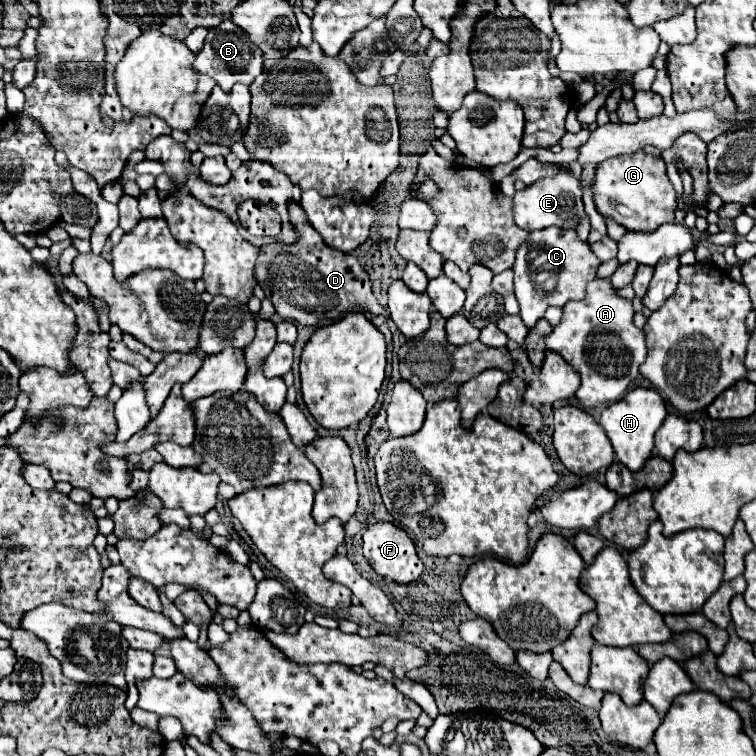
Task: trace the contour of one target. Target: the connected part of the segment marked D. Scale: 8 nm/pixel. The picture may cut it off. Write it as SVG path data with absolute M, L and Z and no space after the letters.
M288 202L290 222L294 232L298 234L296 242L270 242L260 248L260 256L256 260L256 280L264 288L266 298L272 300L276 312L282 320L294 320L304 326L316 326L322 322L334 322L344 312L372 312L380 314L388 320L388 310L378 304L372 294L370 278L358 264L354 254L346 254L334 250L320 240L320 234L308 224L304 210L298 202Z

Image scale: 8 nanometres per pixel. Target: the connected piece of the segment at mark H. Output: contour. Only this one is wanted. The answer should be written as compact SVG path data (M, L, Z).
M634 388L622 400L612 402L602 412L600 424L614 446L616 458L624 466L628 466L628 470L640 470L640 466L644 466L644 462L652 456L654 434L662 426L664 418L666 418L666 404L662 396L652 388Z

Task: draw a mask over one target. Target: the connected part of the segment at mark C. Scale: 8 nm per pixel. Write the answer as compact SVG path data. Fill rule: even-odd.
M544 228L530 232L528 240L516 250L514 262L514 292L520 302L520 318L532 328L550 306L564 306L568 300L580 300L586 286L596 278L600 260L592 254L588 242L582 242L576 230Z

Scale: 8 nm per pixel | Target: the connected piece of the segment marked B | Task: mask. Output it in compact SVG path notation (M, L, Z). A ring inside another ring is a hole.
M224 20L220 26L208 30L204 48L196 54L194 70L200 74L208 74L220 88L230 90L234 84L252 84L252 80L262 72L262 64L264 54L260 54L260 48L254 42L250 42L248 34L244 34L244 30L240 30L234 22Z

